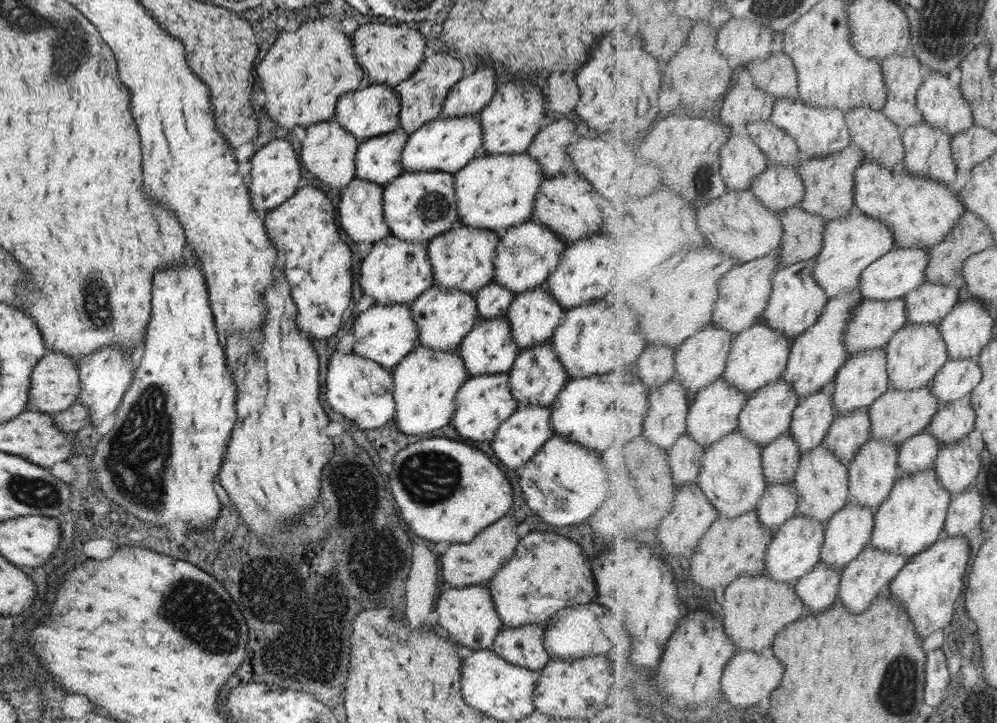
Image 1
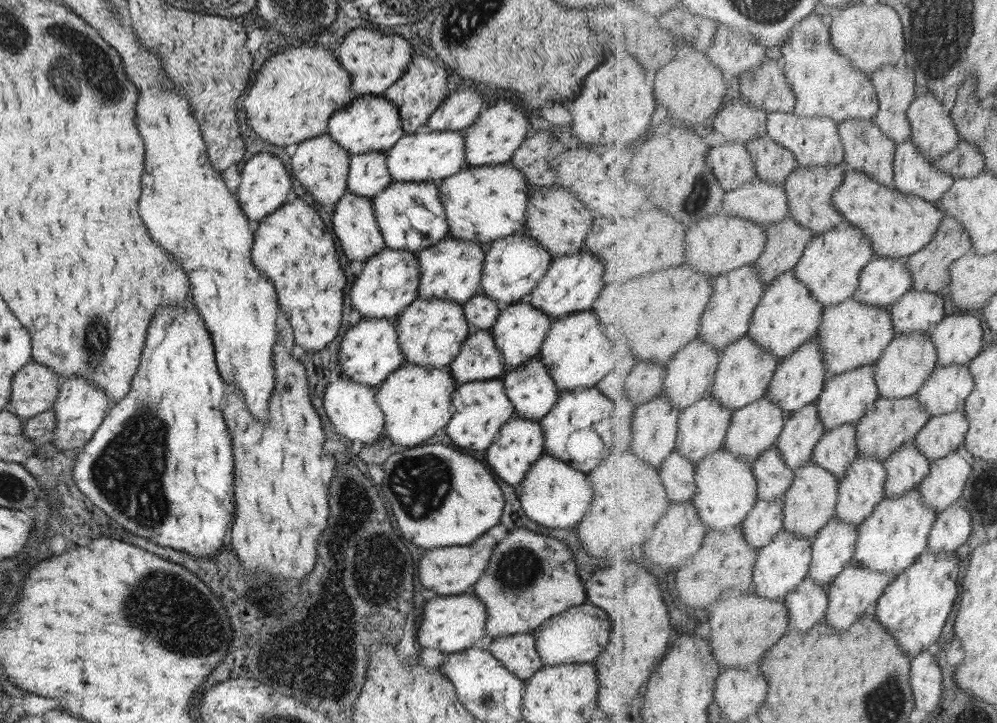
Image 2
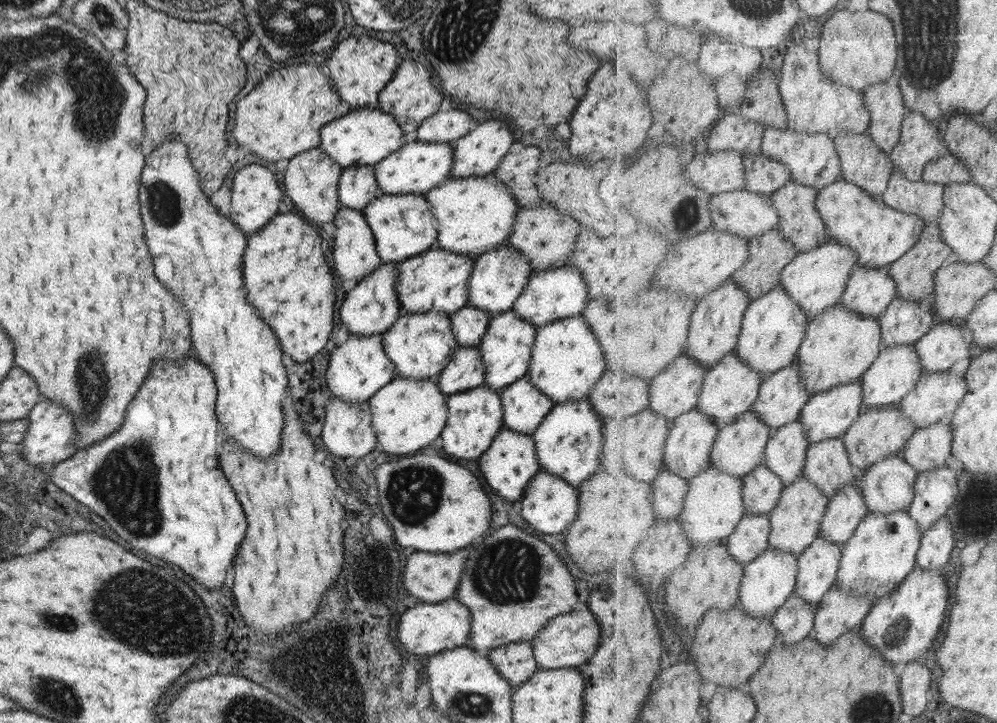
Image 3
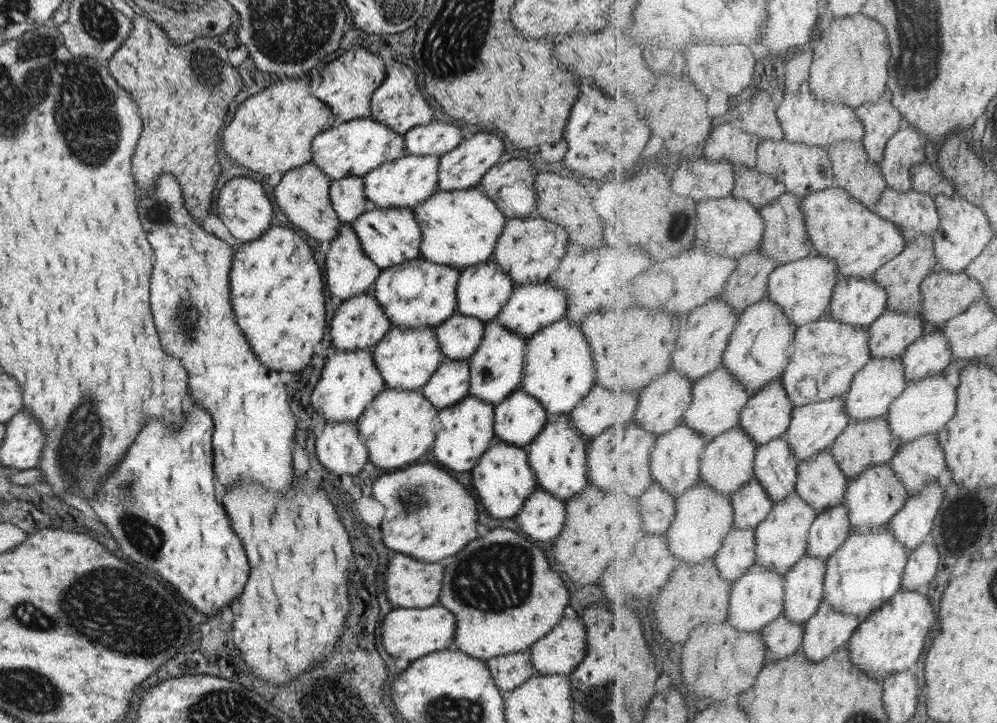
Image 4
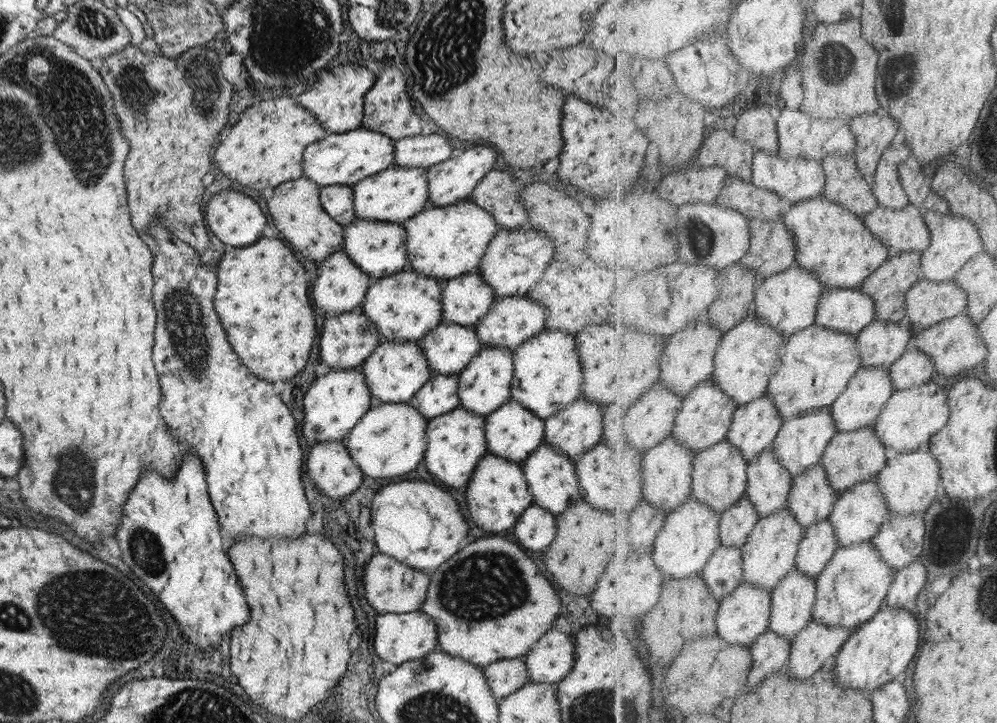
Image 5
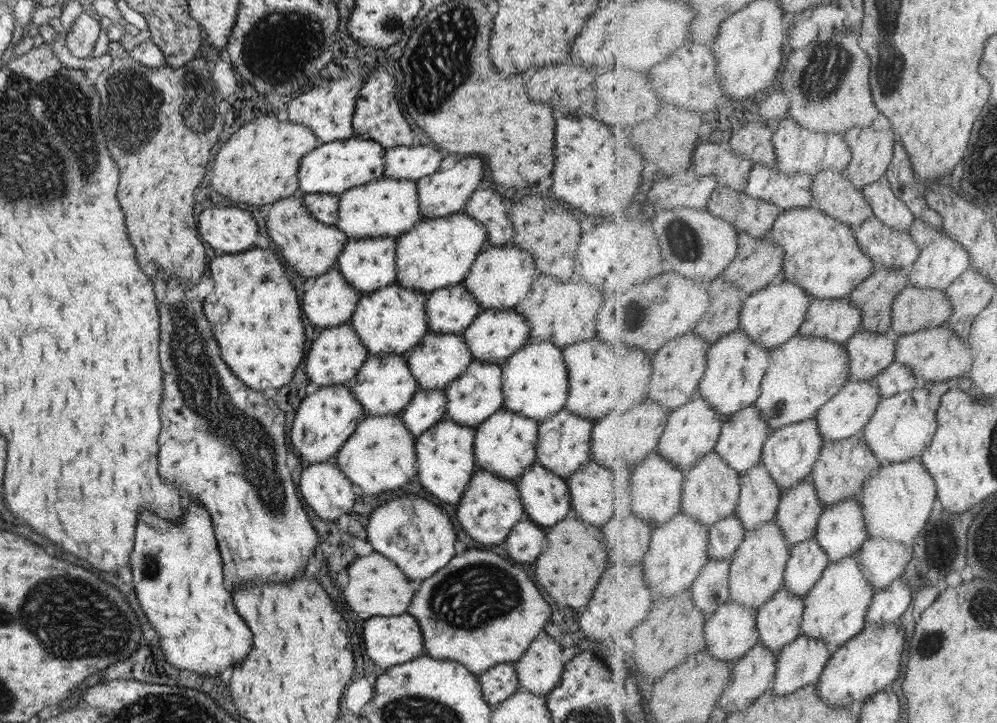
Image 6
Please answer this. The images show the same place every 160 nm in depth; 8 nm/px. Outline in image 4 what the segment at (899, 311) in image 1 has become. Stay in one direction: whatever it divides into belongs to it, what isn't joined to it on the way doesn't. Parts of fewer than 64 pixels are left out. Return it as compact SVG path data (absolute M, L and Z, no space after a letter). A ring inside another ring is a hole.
M828 313L818 321L798 327L789 366L781 376L794 406L846 396L855 375L873 359L869 339L868 327L835 320Z

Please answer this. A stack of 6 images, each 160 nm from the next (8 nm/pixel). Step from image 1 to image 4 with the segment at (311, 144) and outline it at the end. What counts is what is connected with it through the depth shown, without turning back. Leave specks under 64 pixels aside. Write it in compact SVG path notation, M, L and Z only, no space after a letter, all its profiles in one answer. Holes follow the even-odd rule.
M309 161L284 172L279 182L273 187L275 204L287 221L297 228L297 233L303 232L309 238L318 240L320 243L326 240L331 242L337 236L341 224L329 204L330 181L330 178L321 172L313 161Z

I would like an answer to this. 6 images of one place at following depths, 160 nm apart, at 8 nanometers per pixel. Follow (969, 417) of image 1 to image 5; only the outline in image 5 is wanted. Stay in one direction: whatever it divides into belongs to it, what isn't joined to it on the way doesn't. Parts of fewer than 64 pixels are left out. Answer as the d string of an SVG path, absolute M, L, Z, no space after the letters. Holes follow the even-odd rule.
M928 446L912 453L890 455L886 468L877 474L876 481L880 486L879 490L886 497L891 512L890 517L902 517L913 513L924 514L933 504L937 496L937 486L942 481L941 463Z

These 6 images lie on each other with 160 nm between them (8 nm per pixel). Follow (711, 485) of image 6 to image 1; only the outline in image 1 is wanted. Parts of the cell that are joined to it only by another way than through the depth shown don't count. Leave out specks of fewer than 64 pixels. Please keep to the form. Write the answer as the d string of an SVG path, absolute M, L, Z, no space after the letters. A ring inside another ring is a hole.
M782 376L748 397L748 403L740 414L738 428L745 436L765 447L778 436L790 432L794 412L800 403L801 396L798 395L795 387Z

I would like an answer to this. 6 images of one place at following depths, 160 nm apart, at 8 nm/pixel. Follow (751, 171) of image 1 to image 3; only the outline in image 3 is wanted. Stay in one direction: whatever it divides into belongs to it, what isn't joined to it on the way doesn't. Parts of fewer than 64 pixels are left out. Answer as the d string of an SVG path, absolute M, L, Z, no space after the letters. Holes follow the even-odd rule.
M726 149L718 152L694 152L690 163L685 164L683 176L687 178L687 183L698 186L712 195L718 195L727 191L739 191L745 188L745 164L741 153Z

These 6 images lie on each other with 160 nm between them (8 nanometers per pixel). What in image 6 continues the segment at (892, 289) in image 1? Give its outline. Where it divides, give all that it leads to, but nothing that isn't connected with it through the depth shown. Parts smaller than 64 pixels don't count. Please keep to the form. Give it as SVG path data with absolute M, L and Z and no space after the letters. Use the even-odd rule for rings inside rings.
M849 298L814 299L799 333L845 345L862 329L862 322L861 308L853 306Z

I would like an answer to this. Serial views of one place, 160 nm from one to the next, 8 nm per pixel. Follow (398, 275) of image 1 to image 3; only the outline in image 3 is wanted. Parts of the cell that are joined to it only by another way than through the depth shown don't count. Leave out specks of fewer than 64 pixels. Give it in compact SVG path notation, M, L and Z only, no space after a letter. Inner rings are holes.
M381 263L373 272L363 280L356 282L355 287L347 292L339 308L339 320L347 326L351 335L371 336L382 335L401 314L400 304L397 300L396 288L397 272L396 263Z

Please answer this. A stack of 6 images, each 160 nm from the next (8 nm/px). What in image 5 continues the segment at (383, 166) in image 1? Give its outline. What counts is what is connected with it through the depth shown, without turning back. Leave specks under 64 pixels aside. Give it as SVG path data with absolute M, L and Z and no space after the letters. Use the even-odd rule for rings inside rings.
M329 185L320 188L321 209L342 228L353 218L352 188L349 185Z

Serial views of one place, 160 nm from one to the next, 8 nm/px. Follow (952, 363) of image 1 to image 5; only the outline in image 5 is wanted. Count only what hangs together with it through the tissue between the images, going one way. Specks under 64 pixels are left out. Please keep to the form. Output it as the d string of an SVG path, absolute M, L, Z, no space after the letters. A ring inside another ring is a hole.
M931 382L894 393L874 425L890 455L912 453L926 447L933 436L947 426L952 416L949 395L950 391L947 392L944 386Z

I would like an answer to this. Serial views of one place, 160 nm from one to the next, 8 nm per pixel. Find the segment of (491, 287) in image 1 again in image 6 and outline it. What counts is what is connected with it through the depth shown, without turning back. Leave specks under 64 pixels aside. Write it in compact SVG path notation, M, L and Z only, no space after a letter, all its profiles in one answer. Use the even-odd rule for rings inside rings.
M427 332L425 336L422 336L421 340L405 355L411 376L418 386L417 390L445 390L446 386L461 375L472 361L471 354L467 349L461 334Z

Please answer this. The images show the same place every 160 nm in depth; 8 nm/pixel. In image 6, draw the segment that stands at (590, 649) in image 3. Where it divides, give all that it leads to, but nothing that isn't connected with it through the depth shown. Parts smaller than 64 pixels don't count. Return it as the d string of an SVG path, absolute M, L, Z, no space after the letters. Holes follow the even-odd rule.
M538 636L531 641L513 664L519 689L547 696L557 686L564 669L562 648L549 636Z

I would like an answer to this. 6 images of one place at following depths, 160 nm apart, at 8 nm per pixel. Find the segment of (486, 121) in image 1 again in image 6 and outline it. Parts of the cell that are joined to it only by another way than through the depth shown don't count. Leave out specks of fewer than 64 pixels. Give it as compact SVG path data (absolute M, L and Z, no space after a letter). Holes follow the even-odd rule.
M471 156L458 160L453 167L447 170L435 171L419 180L416 180L416 191L419 215L421 218L445 218L464 211L467 199L477 188L483 178L483 164L481 158Z

